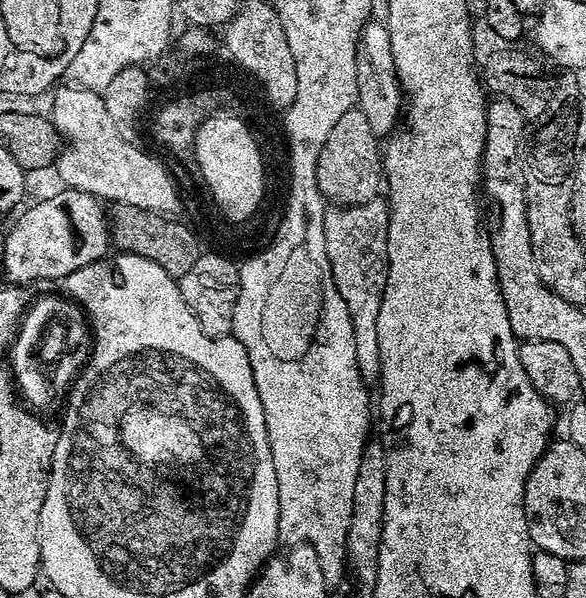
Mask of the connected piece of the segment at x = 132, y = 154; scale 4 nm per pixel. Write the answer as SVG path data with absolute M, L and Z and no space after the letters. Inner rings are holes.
M79 86L67 87L59 87L53 93L48 115L64 141L65 150L59 151L56 161L58 176L63 180L61 183L92 194L103 202L111 200L114 206L123 204L163 214L177 213L180 208L178 187L157 155L150 153L149 156L144 149L130 144L134 142L122 136L120 130L116 130L116 122L112 122L101 92Z

